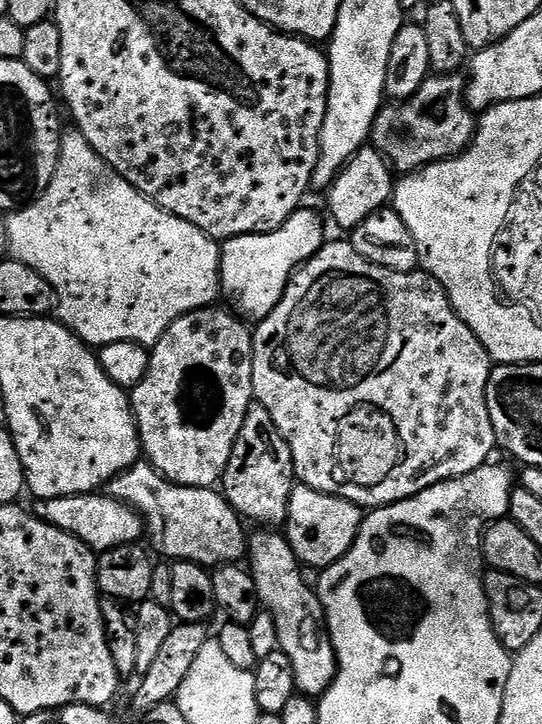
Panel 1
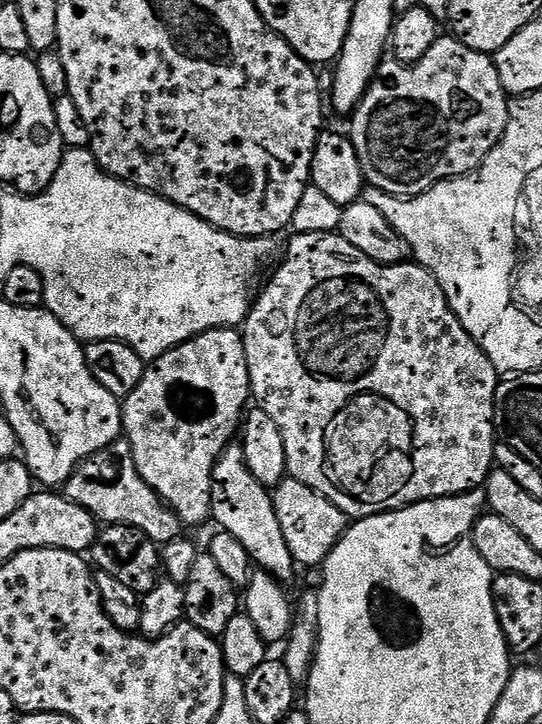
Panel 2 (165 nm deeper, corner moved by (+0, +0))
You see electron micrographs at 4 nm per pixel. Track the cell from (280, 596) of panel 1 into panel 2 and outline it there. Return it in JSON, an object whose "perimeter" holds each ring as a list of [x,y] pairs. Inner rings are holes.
{"perimeter":[[[233,442],[220,454],[220,461],[214,466],[212,475],[212,515],[223,531],[234,534],[242,546],[246,546],[246,554],[250,554],[253,565],[257,569],[269,572],[281,582],[288,582],[294,569],[294,561],[290,554],[290,546],[286,546],[286,538],[282,534],[282,526],[278,526],[278,514],[274,510],[272,492],[265,488],[254,474],[250,474],[250,466],[244,461],[244,449]]]}

